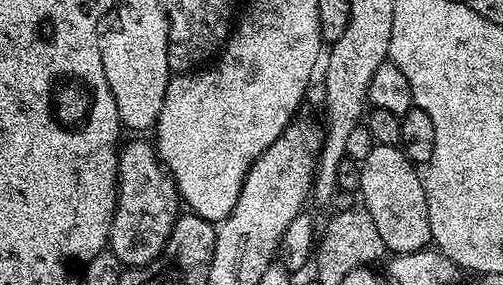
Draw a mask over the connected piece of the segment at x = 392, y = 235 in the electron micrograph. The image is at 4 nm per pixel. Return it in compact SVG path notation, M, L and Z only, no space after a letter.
M375 145L374 149L361 163L360 198L367 215L376 223L376 231L380 231L383 246L391 254L415 253L431 244L430 224L428 223L428 203L426 192L422 186L423 174L419 172L413 161L406 158L406 152L396 145Z

